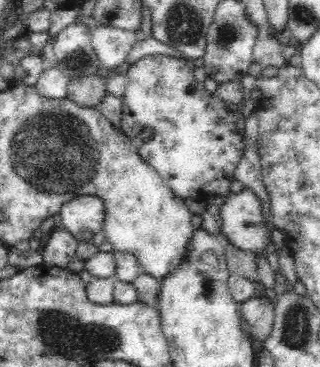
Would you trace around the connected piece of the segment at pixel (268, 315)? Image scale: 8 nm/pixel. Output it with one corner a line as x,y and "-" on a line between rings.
266,295
249,298
238,306
240,318
247,320
251,328
251,337
265,341
274,324
274,306

